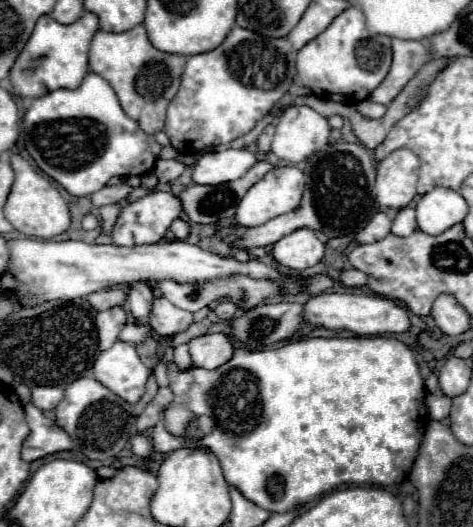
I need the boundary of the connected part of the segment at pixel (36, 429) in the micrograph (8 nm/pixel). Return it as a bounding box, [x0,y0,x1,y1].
[21,404,71,462]

